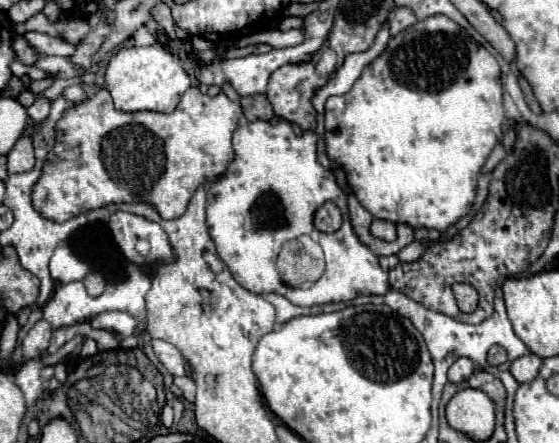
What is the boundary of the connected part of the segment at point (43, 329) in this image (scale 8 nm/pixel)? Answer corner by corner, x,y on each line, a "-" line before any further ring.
45,319
37,321
37,323
29,329
27,337
25,337
23,343
21,343
23,357
25,357
25,359
39,359
39,357
47,351
47,347
49,347
51,333
53,333
53,327
51,327
49,321
45,321

